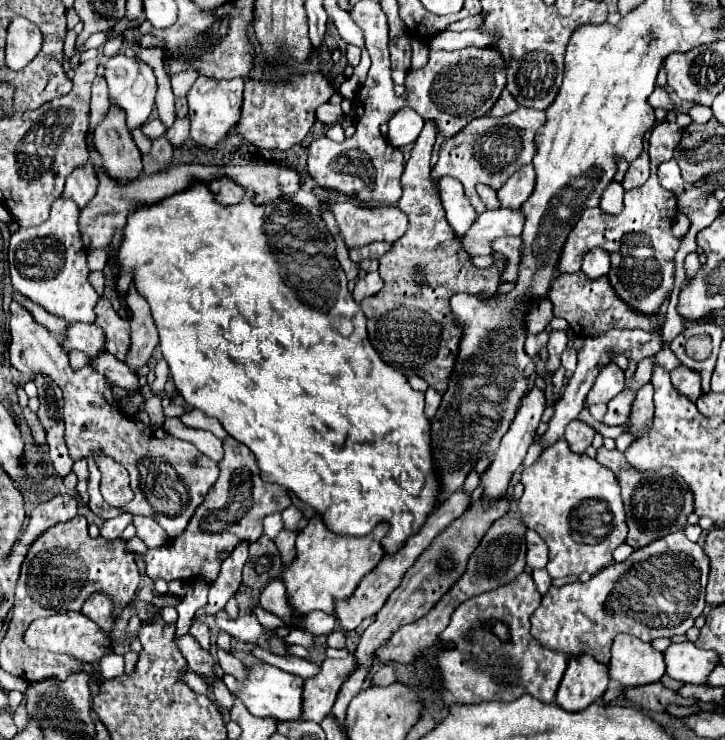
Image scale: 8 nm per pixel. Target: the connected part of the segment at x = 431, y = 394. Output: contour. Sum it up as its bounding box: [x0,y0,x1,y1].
[425,387,441,417]

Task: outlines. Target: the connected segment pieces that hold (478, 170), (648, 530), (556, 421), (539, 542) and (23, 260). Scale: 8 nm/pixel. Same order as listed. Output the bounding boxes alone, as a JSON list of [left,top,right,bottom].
[[431,107,545,213],[597,447,695,549],[537,329,665,447],[527,531,549,569],[9,197,97,323]]

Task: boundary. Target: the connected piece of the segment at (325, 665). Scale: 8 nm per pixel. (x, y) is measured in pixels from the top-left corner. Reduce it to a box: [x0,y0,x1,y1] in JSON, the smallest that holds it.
[299,655,357,723]

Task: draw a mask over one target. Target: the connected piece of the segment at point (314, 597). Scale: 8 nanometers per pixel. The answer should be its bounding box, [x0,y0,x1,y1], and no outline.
[279,515,387,617]

